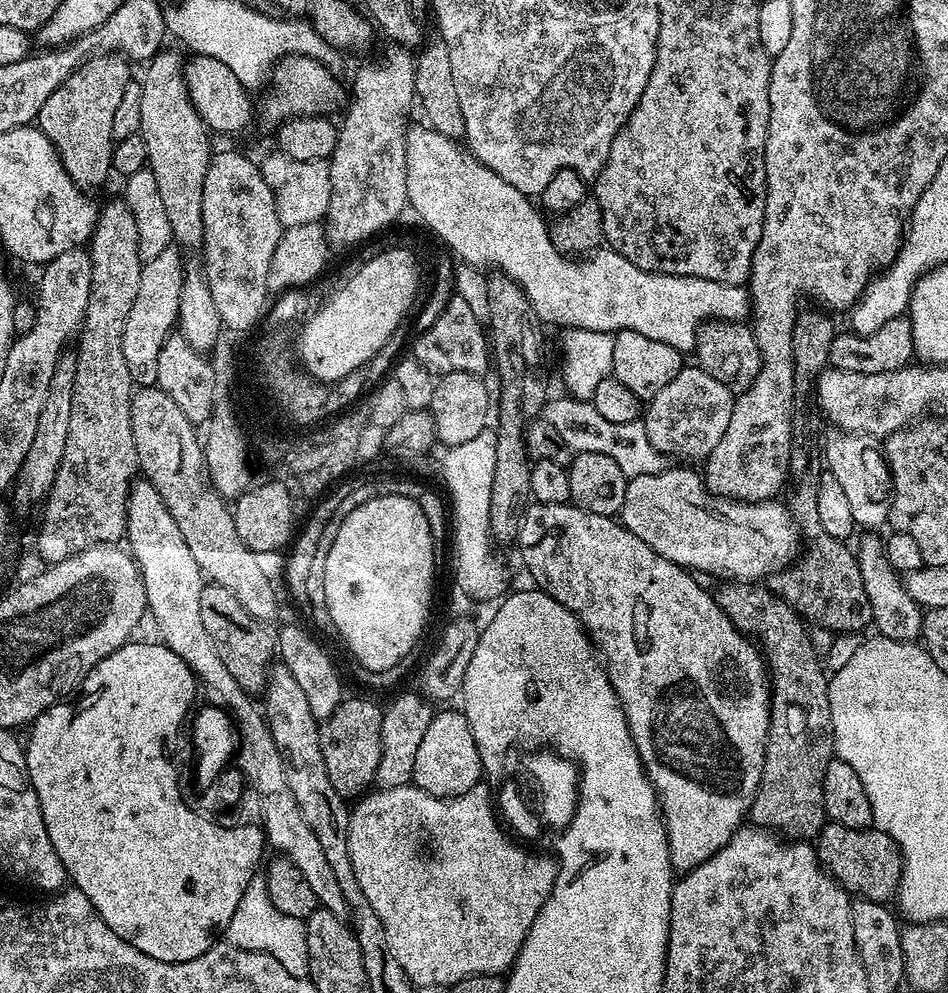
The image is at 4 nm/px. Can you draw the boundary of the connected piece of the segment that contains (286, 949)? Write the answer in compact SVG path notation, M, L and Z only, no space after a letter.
M257 874L252 877L250 886L246 886L246 894L242 894L242 902L238 902L234 918L230 918L226 940L242 950L270 954L270 958L278 958L278 962L282 962L283 968L290 974L307 977L308 955L304 925L305 921L290 918L290 914L282 914L282 910L278 910L278 906L270 902L263 875Z

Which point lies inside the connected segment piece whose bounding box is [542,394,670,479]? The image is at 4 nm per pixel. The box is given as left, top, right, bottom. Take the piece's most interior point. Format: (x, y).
(585, 430)

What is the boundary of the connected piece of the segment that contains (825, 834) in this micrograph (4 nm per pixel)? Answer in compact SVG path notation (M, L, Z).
M828 822L815 837L814 847L820 865L853 897L879 904L888 904L895 897L904 859L900 857L900 848L890 834L875 826L851 828Z

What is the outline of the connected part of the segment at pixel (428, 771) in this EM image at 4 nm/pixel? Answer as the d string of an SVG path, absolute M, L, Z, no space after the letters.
M437 711L418 746L412 783L432 796L461 796L470 790L470 786L481 783L481 780L478 746L474 742L474 734L470 734L470 722L463 711Z

